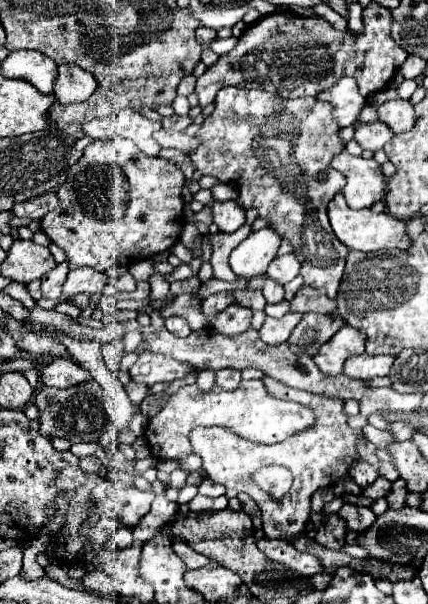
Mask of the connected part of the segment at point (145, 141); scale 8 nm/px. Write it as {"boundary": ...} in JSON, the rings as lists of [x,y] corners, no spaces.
{"boundary":[[[119,110],[107,118],[101,120],[93,120],[93,122],[85,122],[83,130],[87,136],[91,136],[93,140],[97,138],[129,138],[133,140],[145,154],[149,156],[157,156],[161,146],[153,140],[153,132],[159,130],[161,124],[153,122],[145,116],[141,116],[135,110]]]}

